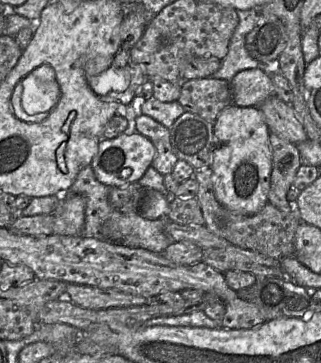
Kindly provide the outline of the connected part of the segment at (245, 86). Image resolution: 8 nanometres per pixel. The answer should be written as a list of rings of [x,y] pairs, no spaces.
[[[245,69],[230,81],[233,104],[240,107],[258,107],[275,94],[270,75],[260,69]]]

